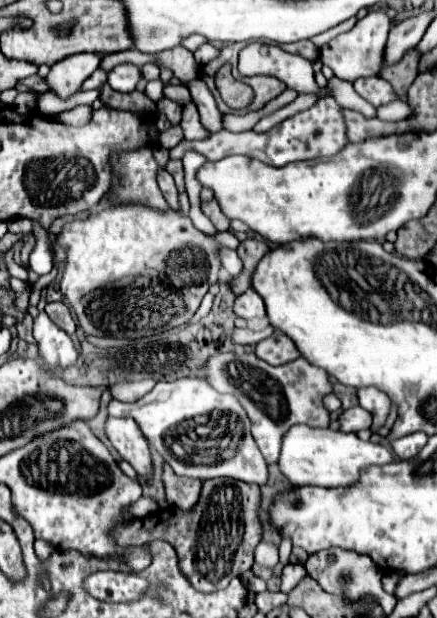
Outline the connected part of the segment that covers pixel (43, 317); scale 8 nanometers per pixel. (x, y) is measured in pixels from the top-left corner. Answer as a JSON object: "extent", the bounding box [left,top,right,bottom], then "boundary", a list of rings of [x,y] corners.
{"extent":[33,311,79,369],"boundary":[[[45,311],[39,313],[33,325],[33,337],[39,345],[39,355],[43,357],[43,363],[47,369],[53,367],[69,367],[77,361],[79,353],[71,341],[71,337],[59,329]]]}

